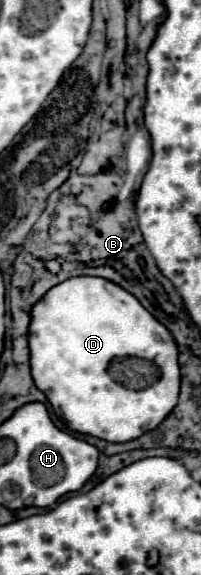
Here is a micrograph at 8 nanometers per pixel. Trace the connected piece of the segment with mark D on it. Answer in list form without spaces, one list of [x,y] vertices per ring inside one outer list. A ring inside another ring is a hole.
[[[74,276],[68,278],[56,286],[52,286],[32,308],[30,312],[30,328],[28,328],[28,348],[30,348],[30,370],[36,388],[48,398],[52,404],[52,410],[58,418],[62,418],[70,430],[80,434],[92,434],[96,438],[108,440],[108,442],[128,442],[138,436],[142,436],[148,430],[154,430],[166,414],[176,406],[178,402],[178,386],[180,386],[180,374],[178,374],[178,350],[174,350],[174,338],[170,338],[170,332],[124,288],[118,284],[98,278],[98,276]]]

